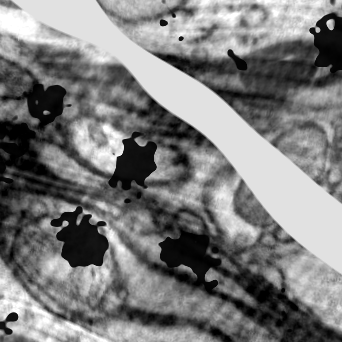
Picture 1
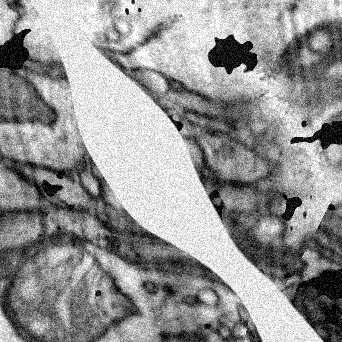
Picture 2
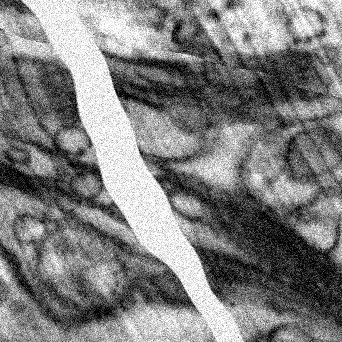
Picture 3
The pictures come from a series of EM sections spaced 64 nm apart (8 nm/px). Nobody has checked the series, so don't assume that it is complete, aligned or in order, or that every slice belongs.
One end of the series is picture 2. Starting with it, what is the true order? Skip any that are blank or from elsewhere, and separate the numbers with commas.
2, 1, 3

